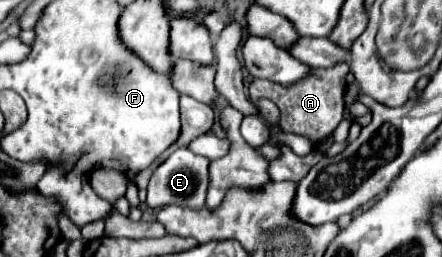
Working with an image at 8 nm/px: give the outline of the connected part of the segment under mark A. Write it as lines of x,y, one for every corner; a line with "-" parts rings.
339,62
331,68
311,68
311,72
301,78
301,82
295,82
291,86
281,86
277,82
269,80
253,80
249,86
249,98
251,102
259,102
261,98
267,98
275,102
279,108
279,126
283,132
299,134
309,138
313,144
323,142
327,136
333,134
337,124
343,120
343,110
345,110
345,76
349,72
349,64

